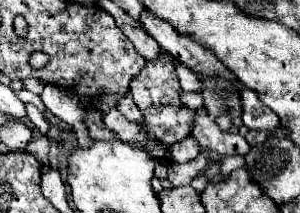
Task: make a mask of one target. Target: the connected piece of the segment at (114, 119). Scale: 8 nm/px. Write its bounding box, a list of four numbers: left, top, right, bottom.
[103,50,196,164]

